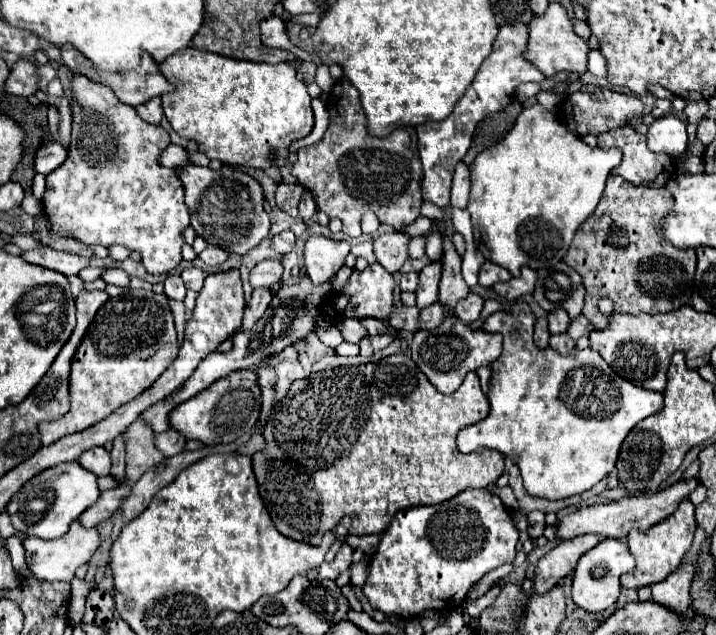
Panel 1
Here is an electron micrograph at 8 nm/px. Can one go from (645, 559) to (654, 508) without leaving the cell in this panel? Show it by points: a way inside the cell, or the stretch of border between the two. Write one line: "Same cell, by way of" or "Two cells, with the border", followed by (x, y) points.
Two cells, with the border (625, 538), (631, 530), (647, 532), (654, 525), (660, 524), (660, 521), (674, 513), (678, 505), (688, 498)

